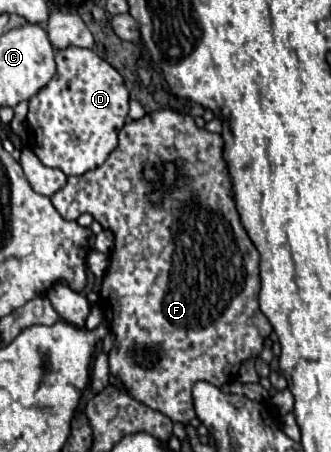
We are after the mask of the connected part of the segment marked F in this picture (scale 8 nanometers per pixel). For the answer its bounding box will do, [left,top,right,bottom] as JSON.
[52,109,272,427]

